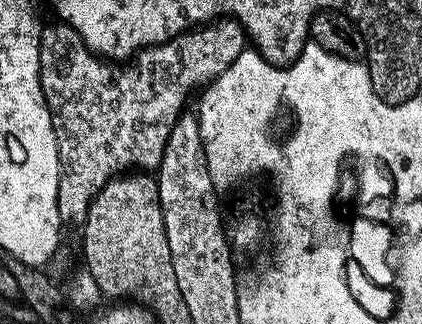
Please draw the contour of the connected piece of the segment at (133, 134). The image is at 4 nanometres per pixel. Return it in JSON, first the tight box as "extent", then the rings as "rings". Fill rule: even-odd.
{"extent":[39,17,247,227],"rings":[[[232,17],[214,19],[208,23],[190,27],[186,29],[185,32],[175,35],[170,41],[165,41],[161,45],[151,45],[148,49],[140,50],[140,52],[132,58],[131,64],[133,64],[133,66],[127,69],[121,69],[125,67],[89,49],[85,40],[83,40],[70,25],[64,23],[56,24],[57,25],[46,24],[41,30],[39,75],[41,76],[41,90],[45,96],[45,102],[47,103],[49,114],[53,120],[53,130],[55,131],[57,150],[59,151],[59,159],[61,160],[61,178],[59,179],[59,187],[57,188],[59,215],[66,226],[77,225],[77,227],[81,227],[84,226],[85,220],[89,217],[91,203],[99,195],[99,191],[103,191],[103,187],[107,187],[107,183],[113,180],[114,177],[120,177],[128,174],[130,171],[156,171],[161,168],[161,160],[163,159],[165,148],[167,147],[167,141],[171,135],[171,131],[175,127],[177,118],[181,116],[183,110],[188,106],[185,104],[188,103],[189,96],[191,96],[193,92],[196,94],[198,91],[204,90],[209,82],[215,80],[219,75],[223,75],[223,71],[227,71],[231,67],[231,63],[235,63],[239,59],[239,55],[244,53],[247,48],[247,34],[243,26],[239,24],[239,22],[234,21]]]}

